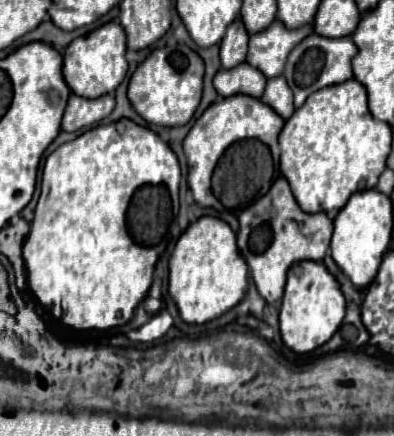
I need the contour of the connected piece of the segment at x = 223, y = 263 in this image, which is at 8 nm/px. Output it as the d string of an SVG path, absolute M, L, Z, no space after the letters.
M200 217L178 239L170 257L168 293L182 321L188 325L208 323L242 301L248 289L248 267L242 259L230 225L216 217Z

